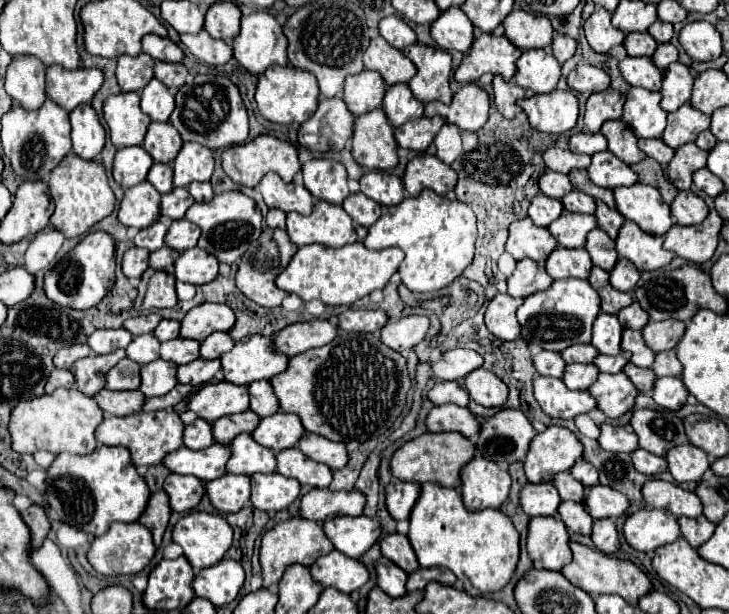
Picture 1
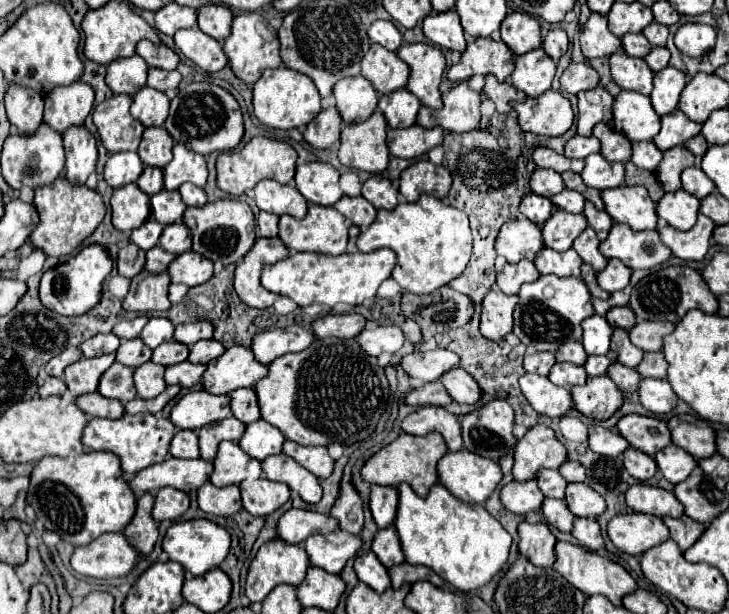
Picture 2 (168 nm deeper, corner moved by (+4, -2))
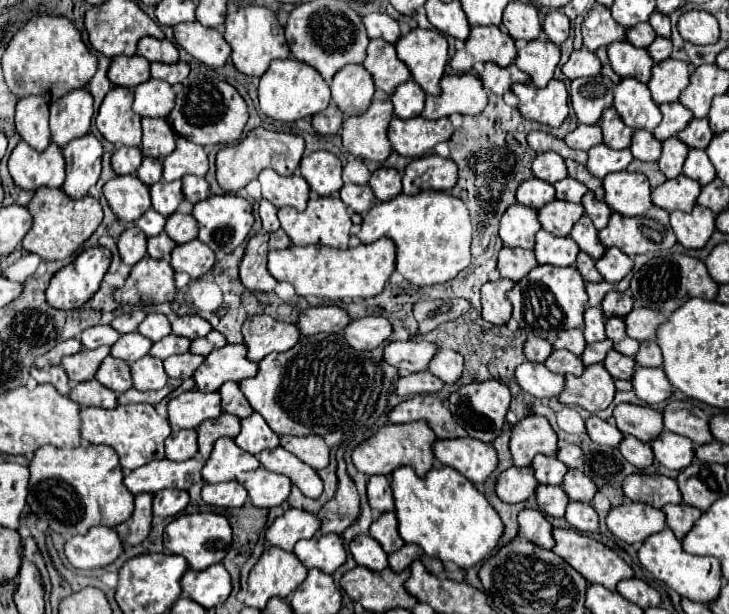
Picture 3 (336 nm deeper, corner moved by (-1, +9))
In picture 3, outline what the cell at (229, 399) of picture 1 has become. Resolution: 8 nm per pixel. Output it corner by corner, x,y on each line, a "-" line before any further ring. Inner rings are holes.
186,391
168,403
168,421
178,429
196,429
206,419
216,419
222,413
218,393

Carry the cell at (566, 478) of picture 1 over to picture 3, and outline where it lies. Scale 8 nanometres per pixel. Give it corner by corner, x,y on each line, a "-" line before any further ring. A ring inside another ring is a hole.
536,455
532,461
532,469
538,483
546,483
546,485
562,485
562,479
568,471
568,467
562,465
562,461
548,455

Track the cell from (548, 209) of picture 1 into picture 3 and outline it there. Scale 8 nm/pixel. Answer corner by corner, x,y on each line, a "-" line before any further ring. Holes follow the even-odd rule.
530,177
530,179
526,179
526,181
518,187
516,199
518,199
518,203
522,203
522,205
540,209
540,207
544,207
546,203
554,201
554,185
542,181
542,179

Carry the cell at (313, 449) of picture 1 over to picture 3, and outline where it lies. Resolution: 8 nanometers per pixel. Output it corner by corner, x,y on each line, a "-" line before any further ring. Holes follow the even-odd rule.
282,435
280,437
280,447
296,455
300,461
310,465
312,469
320,471
328,465
328,455
330,447
324,443
320,435
306,435
306,437
294,437
294,435

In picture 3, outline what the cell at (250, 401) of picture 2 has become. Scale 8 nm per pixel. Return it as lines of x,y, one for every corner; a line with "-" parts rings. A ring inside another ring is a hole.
228,381
226,385
222,385
220,387
220,399
222,399
222,411
224,413
232,413
240,419
246,419
252,415
252,409
250,409
246,397
242,395
238,383

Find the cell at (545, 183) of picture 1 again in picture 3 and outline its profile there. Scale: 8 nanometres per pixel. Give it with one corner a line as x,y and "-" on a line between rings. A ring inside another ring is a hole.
554,151
536,155
536,159
532,161
532,175
542,181
548,181
548,183
556,183
556,181
568,177
564,159
-
550,175
552,175
552,179
550,179

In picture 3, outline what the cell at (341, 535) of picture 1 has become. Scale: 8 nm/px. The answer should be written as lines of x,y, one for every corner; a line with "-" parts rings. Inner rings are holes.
336,533
314,535
312,539
302,539
294,547
294,555
306,569
320,569
322,573
332,575
344,561
346,549
342,537

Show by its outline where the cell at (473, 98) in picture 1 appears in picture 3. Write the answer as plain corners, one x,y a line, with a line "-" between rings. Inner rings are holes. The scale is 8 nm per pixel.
470,73
442,77
440,89
440,95
426,95
426,107
422,111
424,119
436,121
450,117
452,113
476,115
482,113
488,103
488,93
482,87
480,77

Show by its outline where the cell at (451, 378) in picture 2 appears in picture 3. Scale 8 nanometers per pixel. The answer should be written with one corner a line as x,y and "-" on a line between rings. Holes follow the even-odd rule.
438,349
428,365
428,371
434,373
444,383
456,383
460,379
462,369
464,369
462,355
450,349

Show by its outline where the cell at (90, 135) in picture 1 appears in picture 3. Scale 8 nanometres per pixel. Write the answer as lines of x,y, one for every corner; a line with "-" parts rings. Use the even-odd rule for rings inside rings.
94,135
78,137
62,149
66,161
66,181
62,185
70,199
88,195
90,185
96,185
102,171
102,145

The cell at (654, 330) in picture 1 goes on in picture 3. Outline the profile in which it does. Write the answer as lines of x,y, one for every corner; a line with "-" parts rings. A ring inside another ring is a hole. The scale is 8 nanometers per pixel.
632,309
624,323
626,323
626,333
628,337
636,341
646,341
646,339
656,339
656,327
666,321
666,315
662,311
654,309

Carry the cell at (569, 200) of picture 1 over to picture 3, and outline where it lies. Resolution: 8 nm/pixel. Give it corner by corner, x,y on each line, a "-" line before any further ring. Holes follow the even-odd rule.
566,177
562,181
558,181
556,185
556,197
562,199
562,201
572,201
572,203
580,203
582,195
588,191
586,185
582,185
580,181
572,179
572,177

